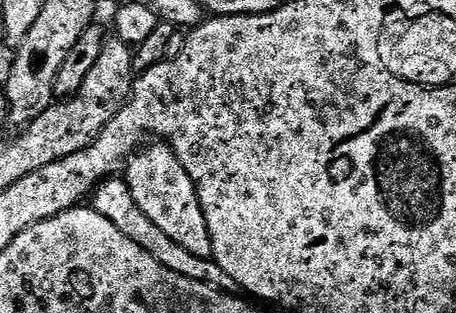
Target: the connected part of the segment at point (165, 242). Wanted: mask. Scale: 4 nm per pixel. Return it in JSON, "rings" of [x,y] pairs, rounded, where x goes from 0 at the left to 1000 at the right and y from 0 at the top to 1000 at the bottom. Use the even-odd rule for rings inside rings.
{"rings":[[[248,559],[221,578],[200,620],[197,655],[226,693],[241,700],[241,712],[250,712],[250,725],[259,725],[259,738],[268,738],[268,751],[276,751],[276,764],[303,776],[303,789],[311,789],[331,821],[346,827],[346,840],[355,840],[355,853],[373,853],[373,866],[382,866],[390,879],[408,879],[408,891],[434,891],[443,904],[467,911],[474,923],[509,930],[520,920],[513,891],[504,891],[504,879],[496,879],[496,866],[487,866],[487,853],[478,853],[478,840],[463,821],[423,815],[419,802],[408,802],[408,789],[382,776],[382,764],[373,751],[364,751],[364,738],[338,725],[338,712],[329,712],[329,696],[311,674],[311,661],[303,661],[281,581],[272,575],[270,562]]]}

